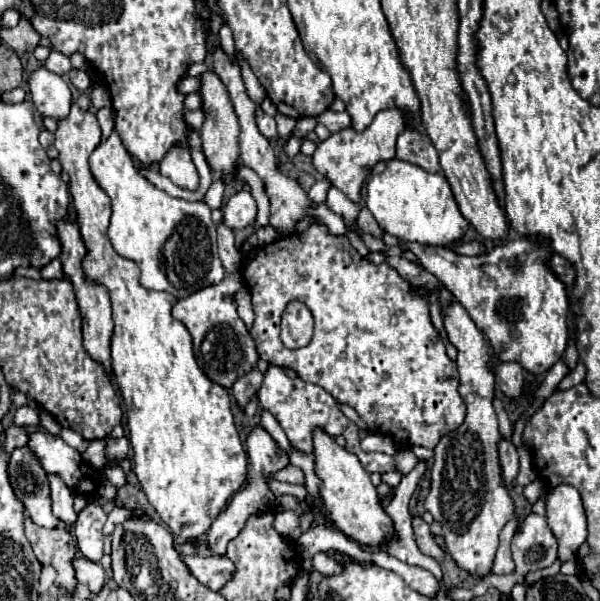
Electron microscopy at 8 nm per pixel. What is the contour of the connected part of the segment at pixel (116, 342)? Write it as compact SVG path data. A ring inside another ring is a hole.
M72 104L70 114L58 120L58 128L54 132L56 148L60 152L60 164L64 172L70 174L70 194L74 202L74 210L78 216L82 240L88 248L88 254L82 262L86 276L94 282L102 282L108 288L112 302L112 320L114 332L110 338L112 344L112 370L116 376L116 384L124 398L126 408L126 424L128 436L134 450L134 472L140 480L148 502L154 506L162 522L172 530L178 538L206 538L210 526L216 516L224 510L232 494L236 494L246 482L246 452L242 448L238 430L234 426L234 418L230 412L230 396L226 388L218 386L196 364L192 354L192 338L182 322L174 320L170 310L176 298L168 292L148 290L140 284L138 266L122 258L108 240L108 224L112 216L112 206L108 194L94 180L88 156L100 144L102 130L96 116L90 110L82 110L78 104Z

